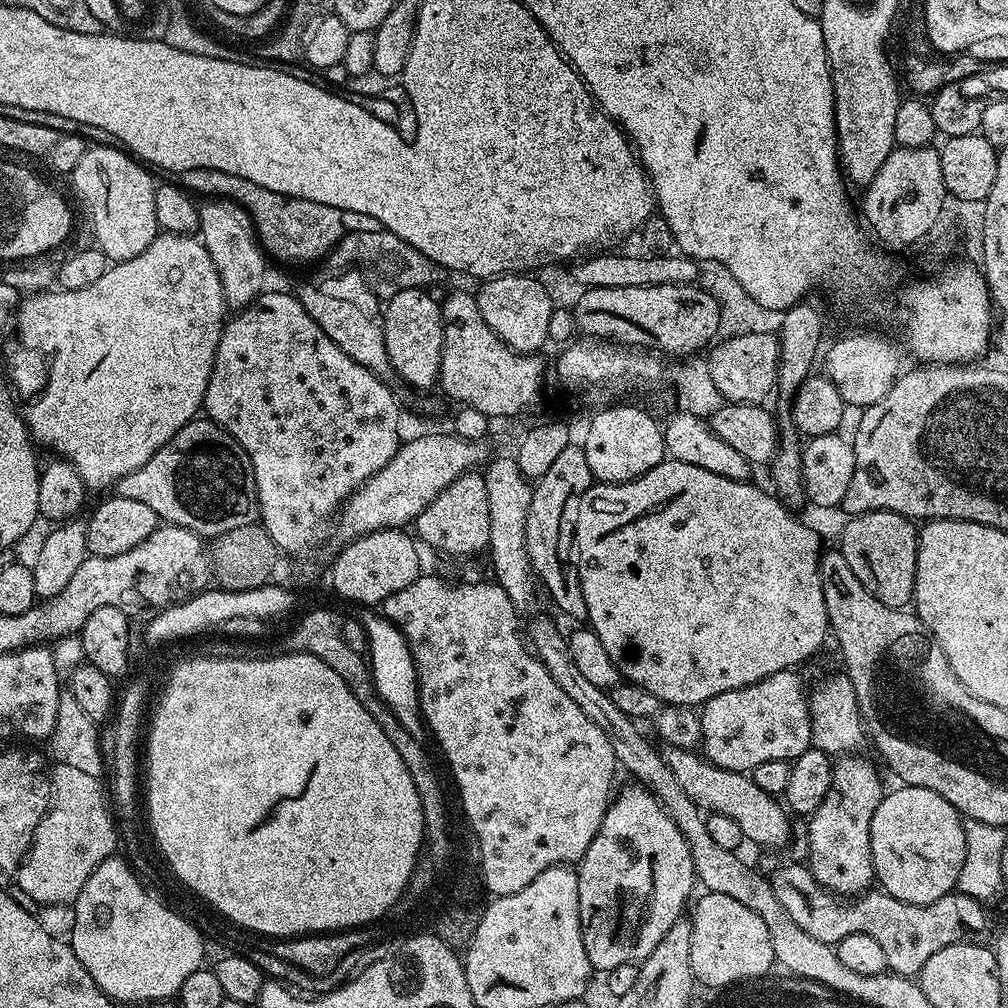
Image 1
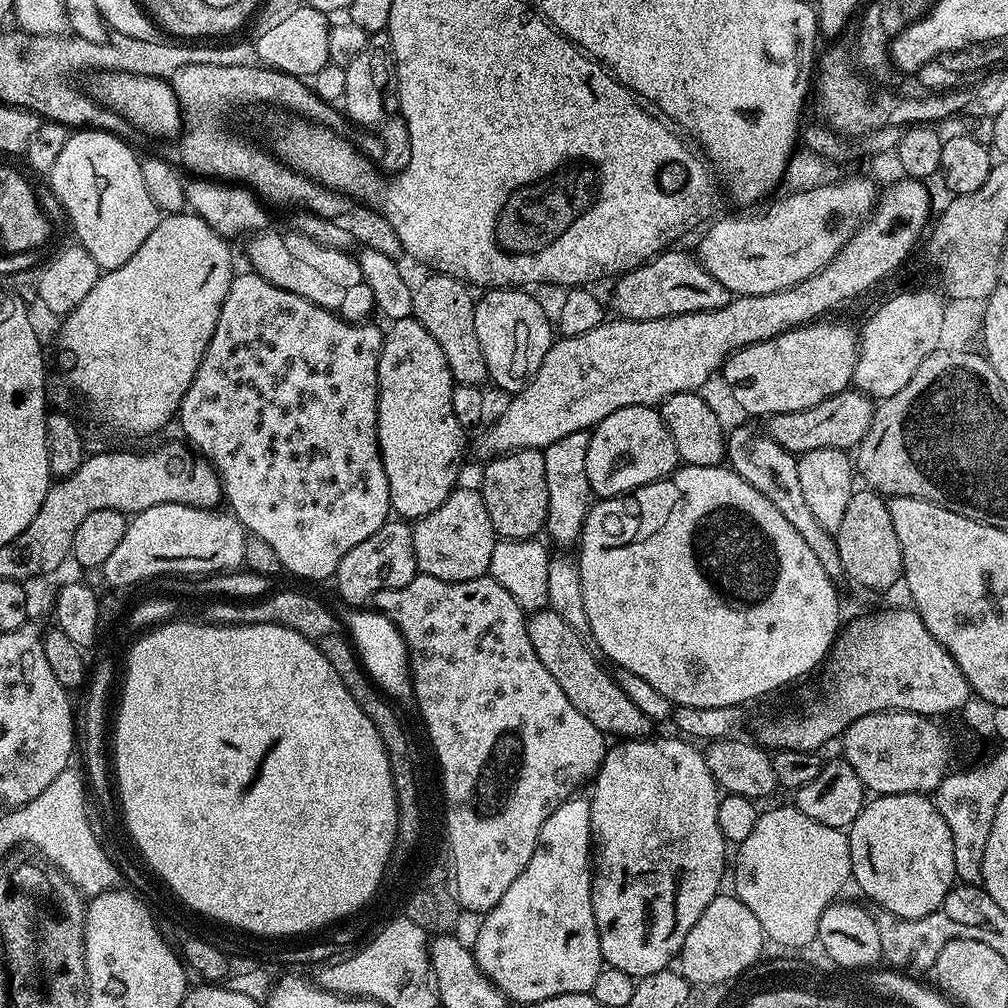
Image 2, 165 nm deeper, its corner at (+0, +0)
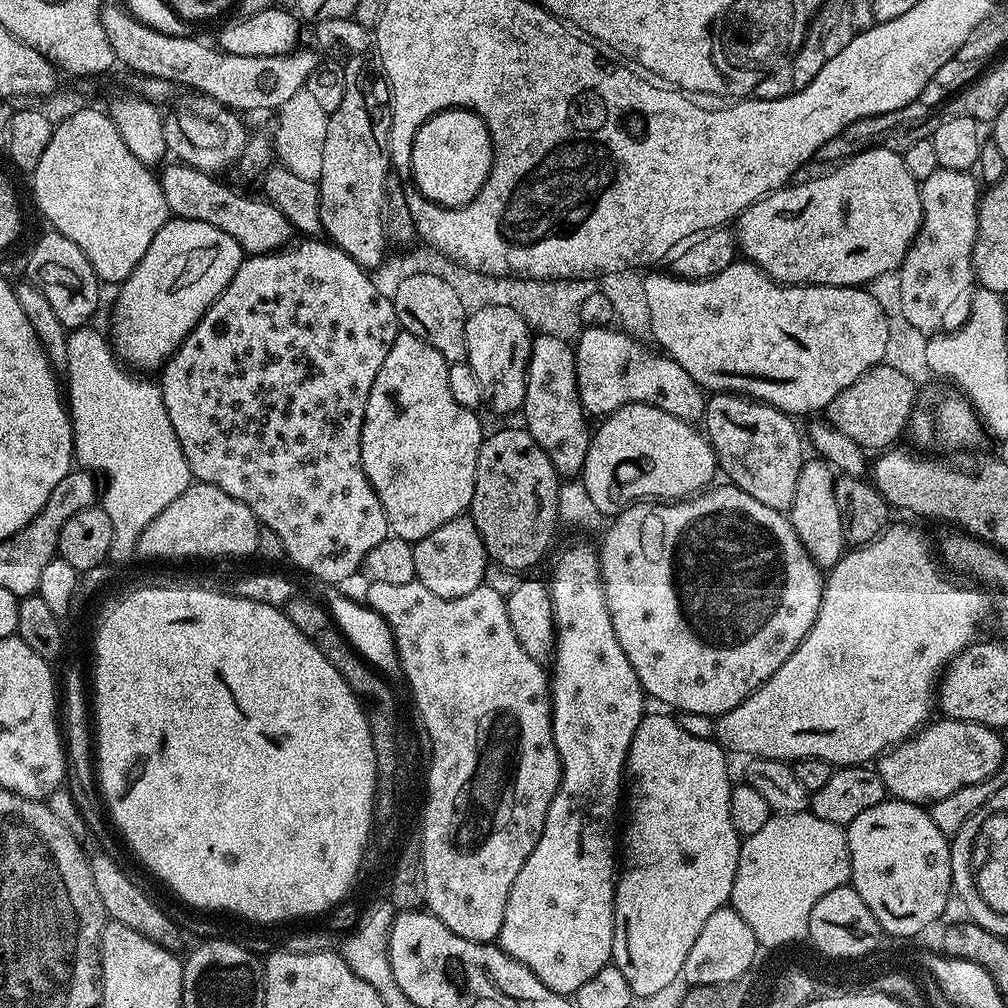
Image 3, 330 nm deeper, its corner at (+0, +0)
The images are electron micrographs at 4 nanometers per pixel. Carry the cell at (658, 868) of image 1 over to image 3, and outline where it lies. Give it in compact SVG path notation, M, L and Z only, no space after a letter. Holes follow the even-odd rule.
M645 715L640 721L638 730L628 747L628 763L626 776L632 780L632 817L628 820L628 829L622 832L622 871L616 881L616 897L614 898L614 934L612 935L612 959L618 970L630 982L633 997L656 996L659 992L667 993L672 983L681 979L684 963L690 954L690 946L698 938L702 926L706 926L706 918L714 914L714 910L725 907L731 898L731 888L734 886L735 871L738 870L739 852L742 837L736 831L730 814L730 798L734 780L728 777L728 760L723 748L712 738L694 738L694 734L686 734L682 730L679 719L668 716Z

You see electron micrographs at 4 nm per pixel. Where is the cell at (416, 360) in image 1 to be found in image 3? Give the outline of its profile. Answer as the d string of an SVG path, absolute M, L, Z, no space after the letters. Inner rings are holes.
M401 331L390 346L390 354L386 354L386 362L382 362L382 370L378 370L378 378L374 378L374 386L370 386L370 398L366 402L360 435L364 473L382 502L389 533L409 542L426 538L446 522L465 515L474 498L478 450L486 428L480 425L473 409L454 402L448 366L448 361L434 350L434 346Z

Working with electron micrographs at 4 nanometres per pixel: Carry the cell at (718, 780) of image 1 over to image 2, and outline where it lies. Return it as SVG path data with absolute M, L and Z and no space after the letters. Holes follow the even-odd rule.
M551 610L533 611L527 621L530 646L534 646L534 654L538 654L542 666L546 666L554 682L562 686L562 694L566 694L572 705L581 714L586 714L586 718L590 718L590 722L594 722L594 726L598 726L605 737L639 740L653 735L653 720L642 714L642 710L638 710L630 698L626 698L626 690L616 685L615 675L599 664L597 654L586 650L569 623Z

